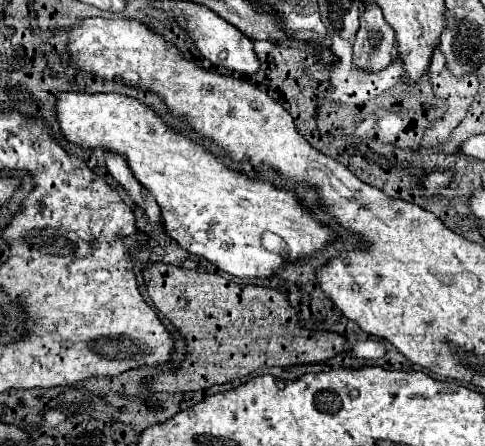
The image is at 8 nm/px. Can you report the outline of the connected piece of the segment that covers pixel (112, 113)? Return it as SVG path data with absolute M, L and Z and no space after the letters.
M63 91L55 101L55 117L71 145L125 157L133 177L155 197L167 235L235 277L271 277L287 259L307 257L333 239L331 229L305 213L297 197L227 169L213 153L169 129L133 97Z

